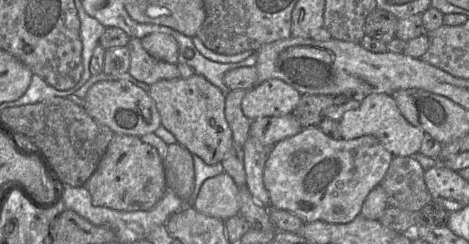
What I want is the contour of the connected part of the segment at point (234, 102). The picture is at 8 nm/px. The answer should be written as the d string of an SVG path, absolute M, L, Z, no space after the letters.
M230 90L225 95L225 118L232 131L234 146L243 147L249 137L249 120L243 113L241 102L248 90Z

